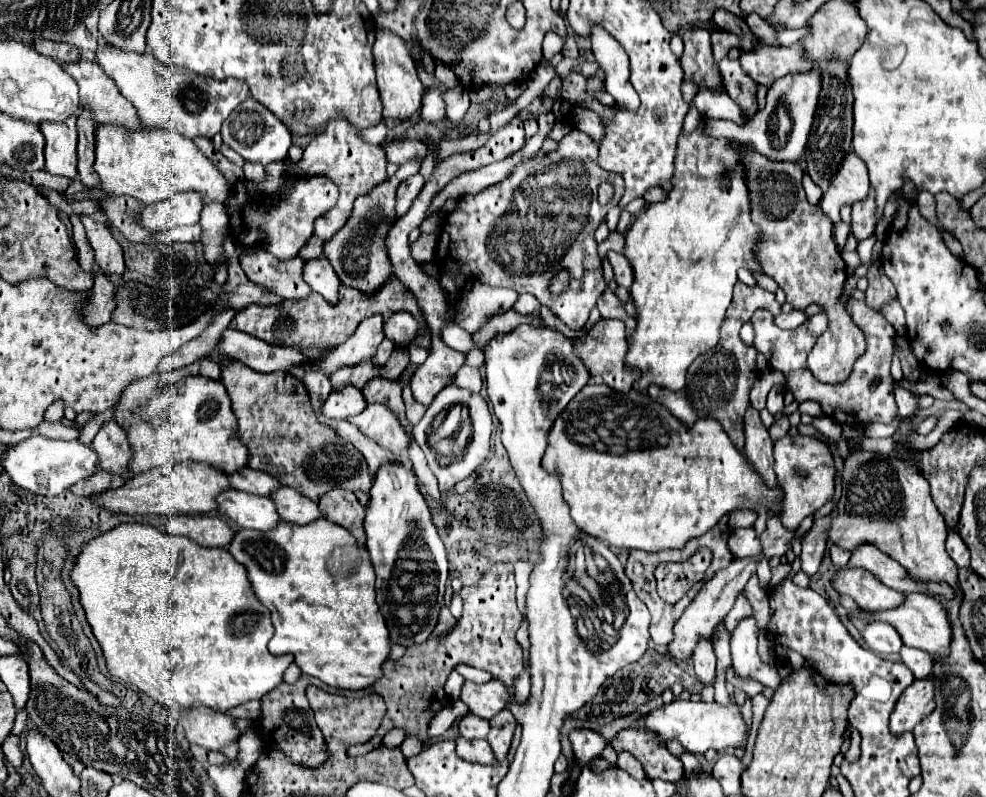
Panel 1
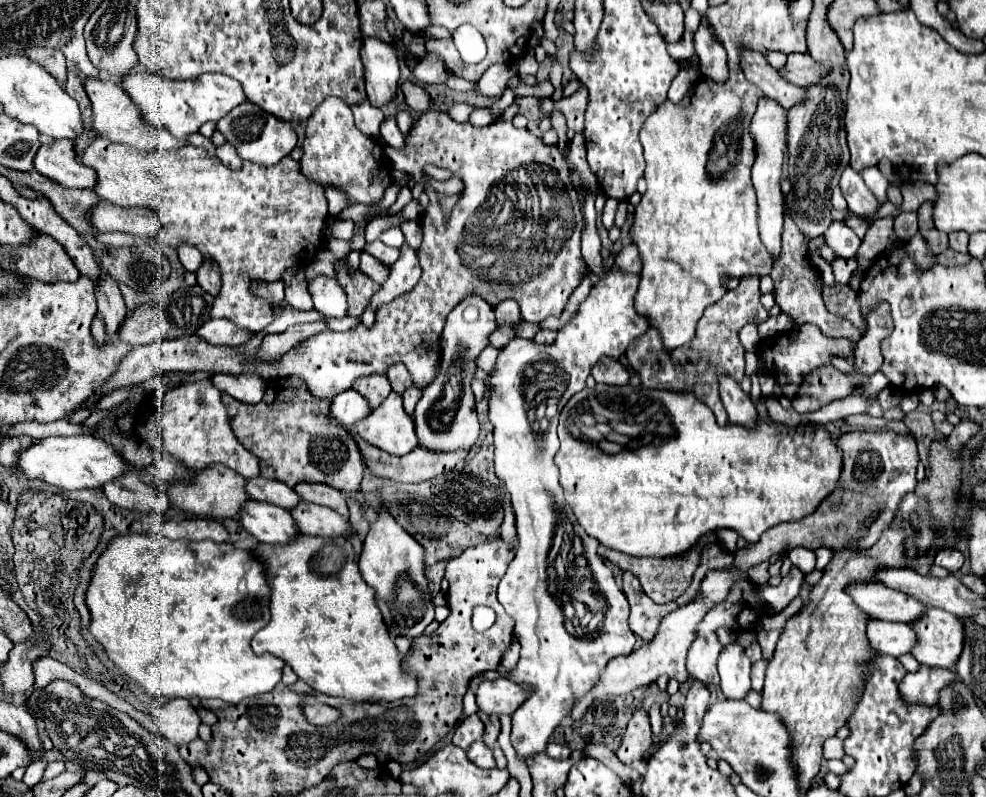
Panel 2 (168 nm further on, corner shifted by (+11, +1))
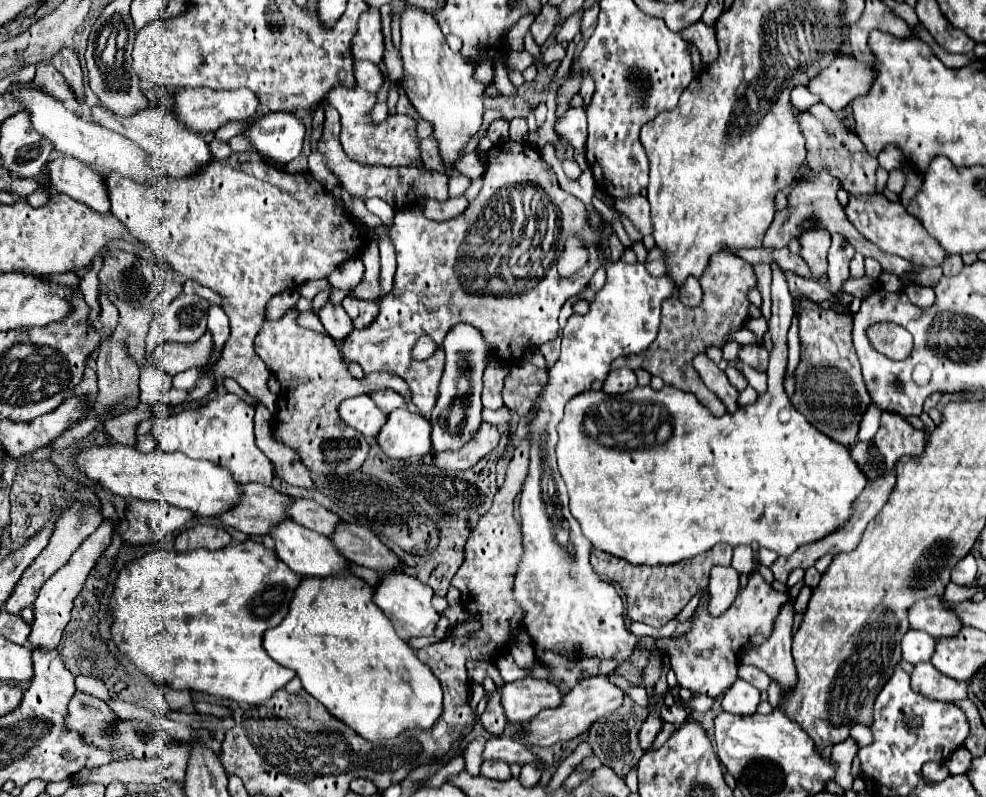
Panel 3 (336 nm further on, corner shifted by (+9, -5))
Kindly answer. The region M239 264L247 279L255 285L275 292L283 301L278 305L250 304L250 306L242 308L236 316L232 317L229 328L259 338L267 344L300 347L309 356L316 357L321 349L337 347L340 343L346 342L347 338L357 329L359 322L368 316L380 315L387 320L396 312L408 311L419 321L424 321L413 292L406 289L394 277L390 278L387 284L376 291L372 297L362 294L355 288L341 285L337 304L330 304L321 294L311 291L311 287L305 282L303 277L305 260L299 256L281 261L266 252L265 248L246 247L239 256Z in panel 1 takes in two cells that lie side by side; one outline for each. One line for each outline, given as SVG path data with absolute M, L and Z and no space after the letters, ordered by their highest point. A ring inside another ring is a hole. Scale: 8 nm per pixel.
M246 247L239 256L239 264L253 284L275 292L283 300L308 298L312 292L303 277L305 260L299 256L281 261L265 248Z
M392 277L372 297L362 294L355 288L341 285L337 304L330 304L321 294L313 291L308 298L300 300L284 299L278 305L250 304L232 317L229 328L259 338L267 344L300 347L309 356L316 357L321 349L331 346L337 347L340 343L346 342L347 338L357 329L359 322L362 322L368 316L380 315L383 316L384 320L387 320L399 311L408 311L419 321L424 321L422 311L418 307L413 292L410 292L408 288L406 289L398 279Z

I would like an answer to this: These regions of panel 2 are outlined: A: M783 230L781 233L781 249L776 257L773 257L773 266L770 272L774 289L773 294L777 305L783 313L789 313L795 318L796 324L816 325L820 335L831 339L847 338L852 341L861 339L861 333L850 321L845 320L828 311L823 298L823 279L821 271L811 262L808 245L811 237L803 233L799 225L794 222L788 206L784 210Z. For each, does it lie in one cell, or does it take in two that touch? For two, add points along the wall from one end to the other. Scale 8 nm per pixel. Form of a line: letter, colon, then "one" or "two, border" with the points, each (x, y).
A: one

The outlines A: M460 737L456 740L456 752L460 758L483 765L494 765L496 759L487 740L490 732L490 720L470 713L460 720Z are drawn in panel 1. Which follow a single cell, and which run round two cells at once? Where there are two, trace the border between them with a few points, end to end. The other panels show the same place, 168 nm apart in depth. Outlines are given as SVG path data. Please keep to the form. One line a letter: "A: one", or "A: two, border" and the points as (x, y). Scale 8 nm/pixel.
A: two, border (460, 737), (468, 740), (486, 739)

